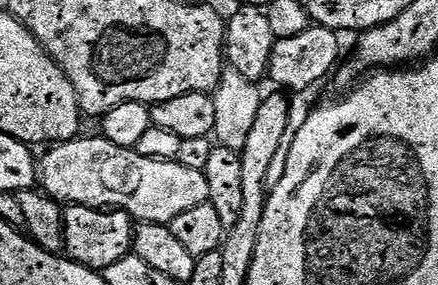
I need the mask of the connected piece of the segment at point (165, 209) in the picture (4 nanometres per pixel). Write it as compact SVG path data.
M157 157L135 158L135 211L132 220L137 223L168 225L175 215L191 211L191 207L209 204L209 188L204 169L185 167L174 160L161 160Z

